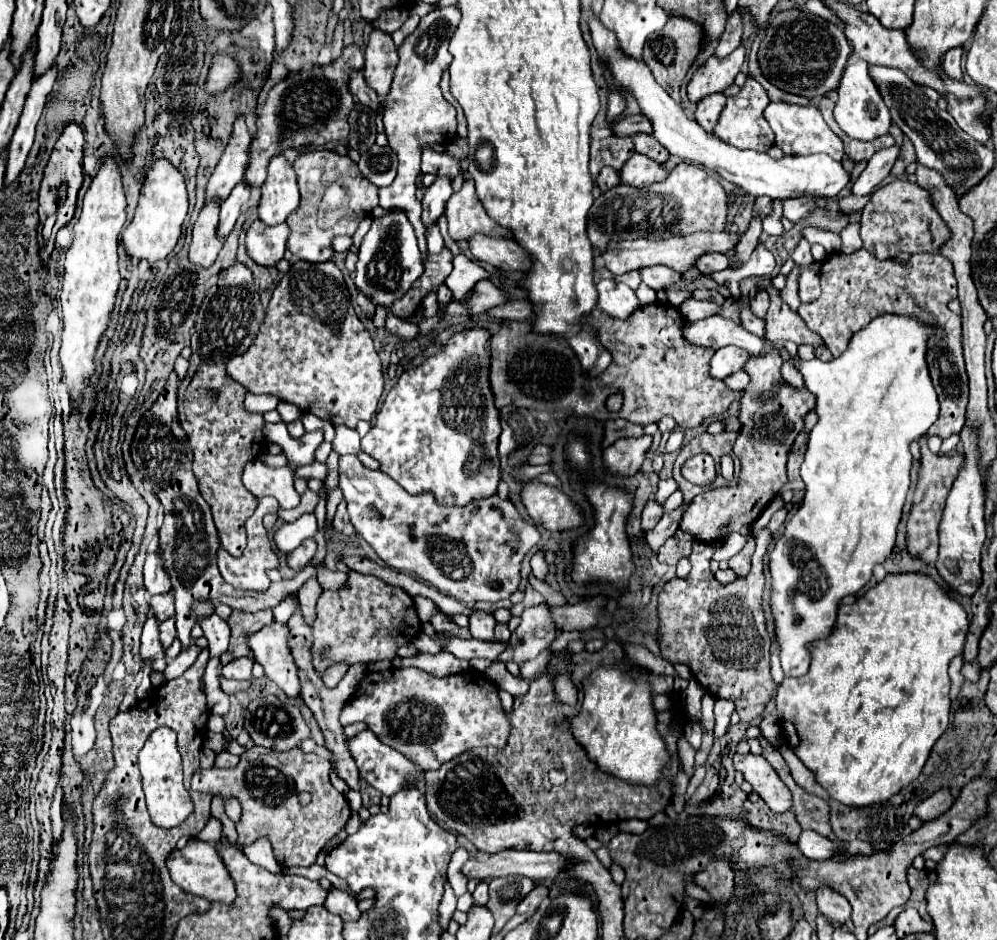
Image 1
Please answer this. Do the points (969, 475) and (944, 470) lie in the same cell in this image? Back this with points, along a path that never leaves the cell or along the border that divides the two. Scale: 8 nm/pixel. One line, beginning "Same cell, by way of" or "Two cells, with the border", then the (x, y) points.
Two cells, with the border (938, 550), (938, 528), (941, 524), (947, 497), (963, 464), (964, 457), (962, 455)

